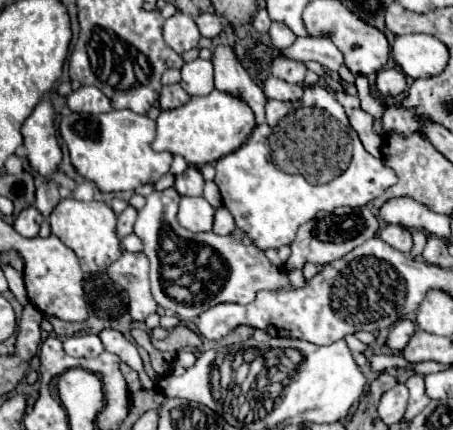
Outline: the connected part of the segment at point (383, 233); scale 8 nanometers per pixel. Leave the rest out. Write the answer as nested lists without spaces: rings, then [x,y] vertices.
[[[386,225],[384,229],[380,229],[380,239],[384,239],[388,245],[402,253],[410,253],[412,249],[412,235],[402,225]]]

